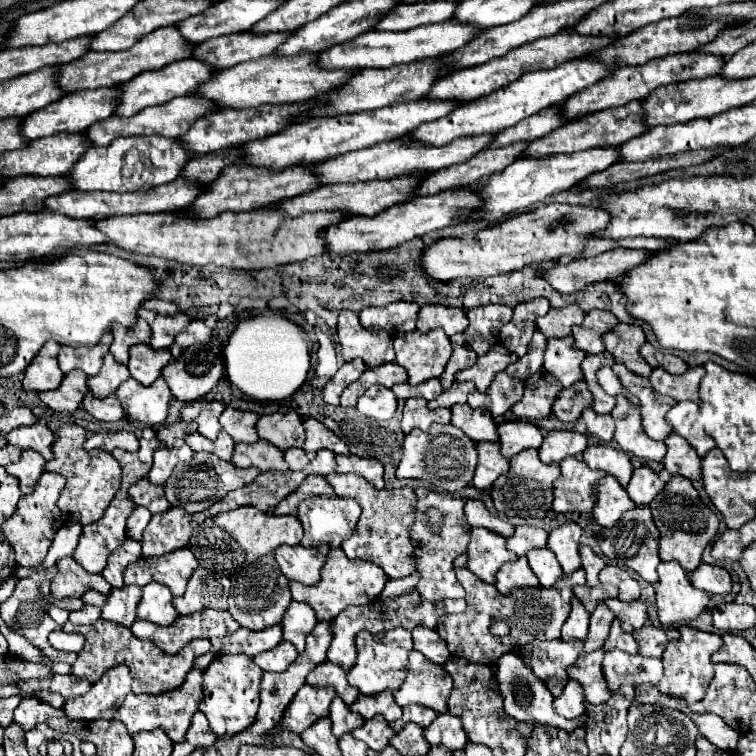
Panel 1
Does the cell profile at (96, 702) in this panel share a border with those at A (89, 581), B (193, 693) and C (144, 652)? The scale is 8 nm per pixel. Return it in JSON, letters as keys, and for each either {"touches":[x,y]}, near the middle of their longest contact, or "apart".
{"A":"apart","B":{"touches":[122,704]},"C":{"touches":[117,665]}}

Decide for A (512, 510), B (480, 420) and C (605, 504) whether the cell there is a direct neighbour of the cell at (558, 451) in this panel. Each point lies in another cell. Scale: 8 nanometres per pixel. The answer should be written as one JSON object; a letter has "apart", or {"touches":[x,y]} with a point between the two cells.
{"A":{"touches":[543,461]},"B":"apart","C":"apart"}

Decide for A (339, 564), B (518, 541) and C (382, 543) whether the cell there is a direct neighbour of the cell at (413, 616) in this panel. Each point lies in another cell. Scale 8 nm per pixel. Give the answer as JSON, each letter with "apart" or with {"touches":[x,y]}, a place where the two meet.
{"A":{"touches":[354,606]},"B":"apart","C":"apart"}

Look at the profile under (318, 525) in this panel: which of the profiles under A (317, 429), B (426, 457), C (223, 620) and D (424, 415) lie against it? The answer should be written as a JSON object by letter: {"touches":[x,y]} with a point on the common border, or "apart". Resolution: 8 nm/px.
{"A":"apart","B":"apart","C":"apart","D":"apart"}

